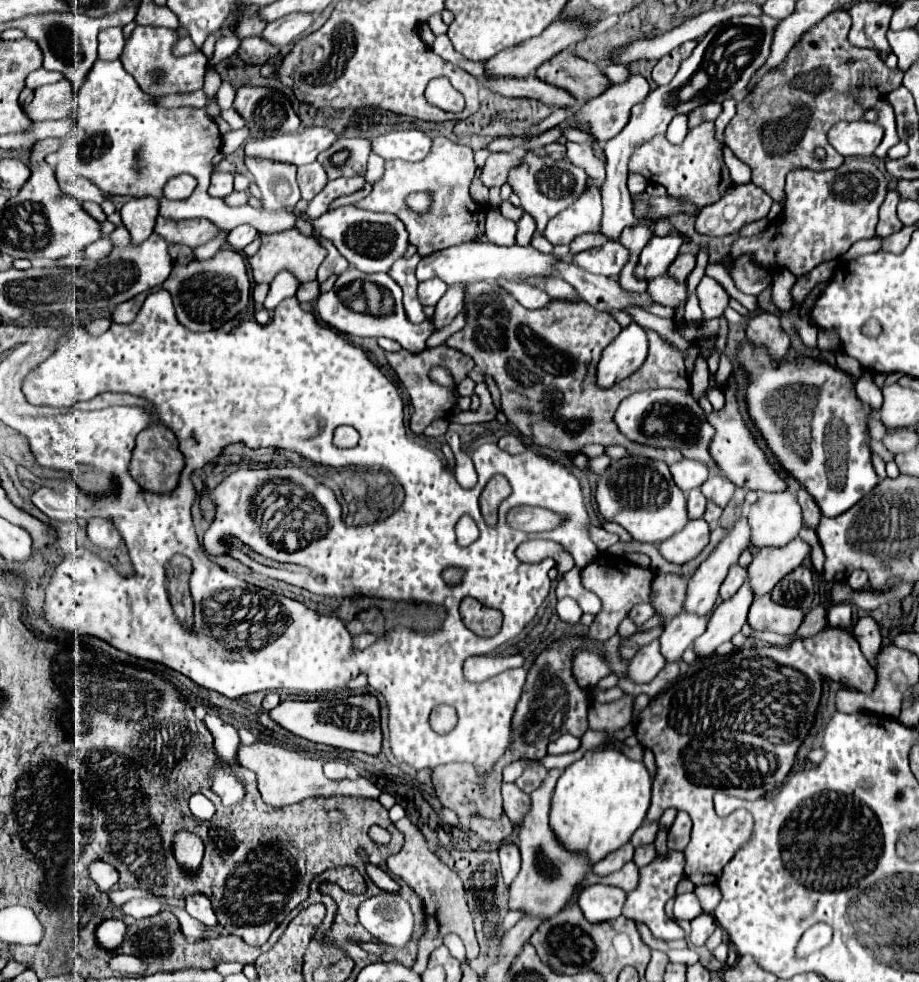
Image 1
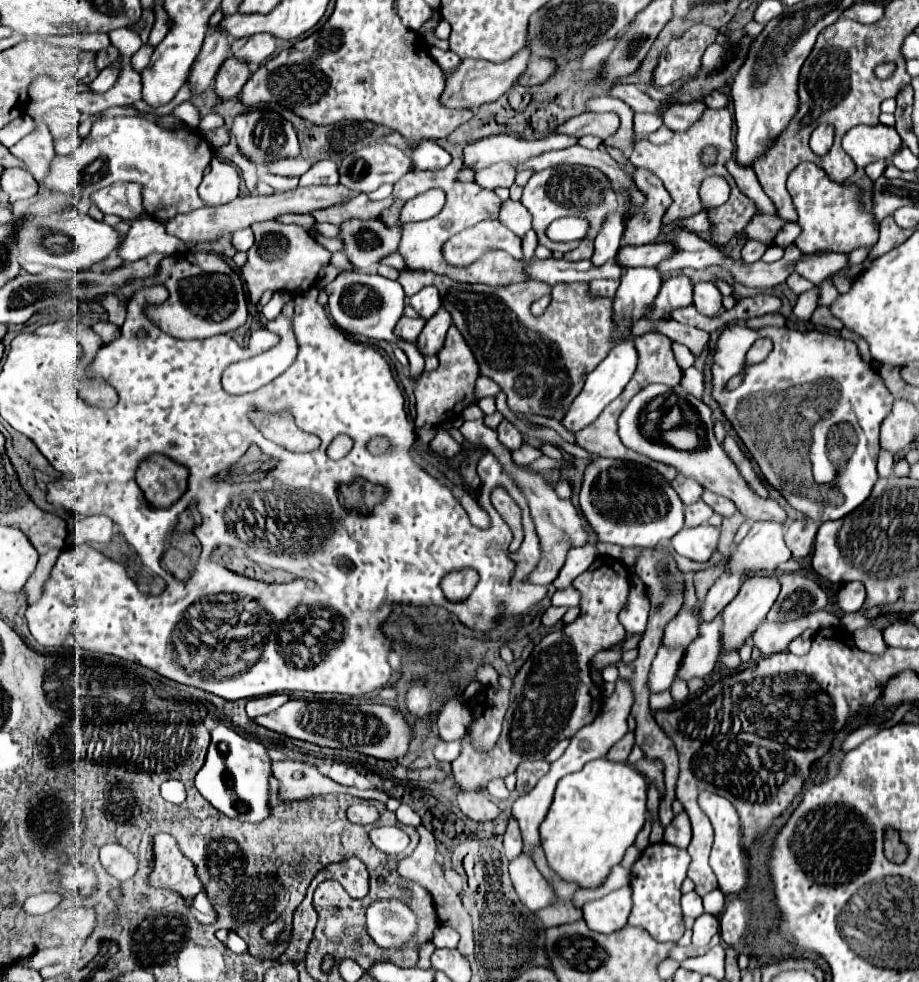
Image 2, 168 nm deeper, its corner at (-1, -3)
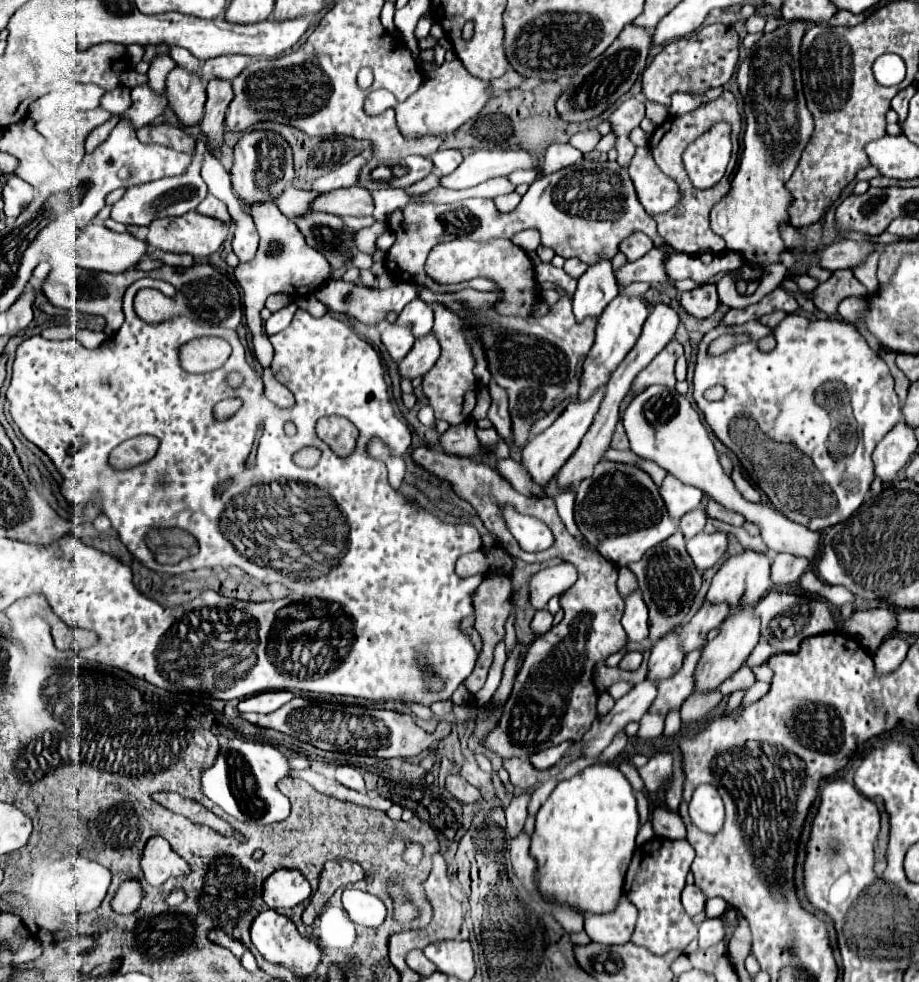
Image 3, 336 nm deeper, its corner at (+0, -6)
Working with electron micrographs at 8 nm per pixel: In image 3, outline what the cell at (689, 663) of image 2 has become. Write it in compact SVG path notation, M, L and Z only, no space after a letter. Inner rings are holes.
M700 649L690 651L684 657L682 669L658 685L658 697L650 707L652 711L660 711L666 715L670 709L680 709L684 699L694 691L694 667L698 659L700 659Z

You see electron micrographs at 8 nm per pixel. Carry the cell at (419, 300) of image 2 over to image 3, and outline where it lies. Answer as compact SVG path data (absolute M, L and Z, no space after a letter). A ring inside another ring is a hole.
M414 299L410 301L402 313L398 315L398 325L408 325L412 327L414 335L416 337L422 337L426 335L430 329L432 329L432 323L434 323L434 311L432 311L432 305L422 301L422 299Z

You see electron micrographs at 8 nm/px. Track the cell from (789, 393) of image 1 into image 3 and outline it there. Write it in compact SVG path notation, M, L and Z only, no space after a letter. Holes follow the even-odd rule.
M788 315L776 329L764 327L760 321L748 321L744 325L724 327L708 331L698 347L696 371L694 371L694 401L706 415L708 425L714 429L716 437L732 449L754 483L768 495L772 505L782 511L788 519L812 529L822 531L844 519L848 519L866 499L870 485L874 481L872 451L876 443L902 419L900 403L894 391L894 379L874 353L866 339L844 321L808 321L800 315ZM774 333L776 349L770 353L758 351L758 339ZM720 335L750 335L750 341L738 343L722 355L708 355L708 345ZM712 385L724 385L726 395L722 401L706 401L704 391ZM752 415L782 415L782 421L790 419L790 433L782 427L782 441L766 435Z

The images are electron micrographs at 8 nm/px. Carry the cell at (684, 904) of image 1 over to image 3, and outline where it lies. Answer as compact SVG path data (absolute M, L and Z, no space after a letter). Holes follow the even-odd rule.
M686 885L684 887L684 891L682 891L682 905L684 905L684 909L686 909L686 913L690 917L702 913L704 911L704 903L706 903L706 897L696 885Z

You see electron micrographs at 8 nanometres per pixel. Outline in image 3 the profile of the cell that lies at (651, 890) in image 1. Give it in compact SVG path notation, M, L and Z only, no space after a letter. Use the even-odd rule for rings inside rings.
M654 837L636 849L626 873L624 895L638 907L638 921L632 935L636 945L646 947L654 955L664 955L670 949L682 951L698 933L696 925L684 913L680 893L686 885L686 875L694 861L694 849L688 841L670 841Z

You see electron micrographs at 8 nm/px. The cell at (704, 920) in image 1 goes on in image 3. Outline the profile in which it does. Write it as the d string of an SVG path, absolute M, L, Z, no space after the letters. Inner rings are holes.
M720 917L704 919L698 927L698 945L700 945L700 949L712 947L718 941L722 941L724 935L726 935L726 927L724 927L724 921Z

